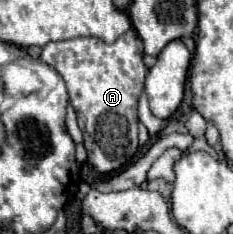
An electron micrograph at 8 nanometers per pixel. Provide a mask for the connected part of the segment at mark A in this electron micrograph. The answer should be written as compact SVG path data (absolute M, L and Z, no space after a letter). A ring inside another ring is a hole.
M135 30L125 32L113 44L99 38L73 38L49 42L41 60L53 66L65 80L71 106L77 112L83 134L89 134L95 144L85 144L89 162L101 174L117 172L137 152L137 100L143 92L147 68L143 64L143 42Z

